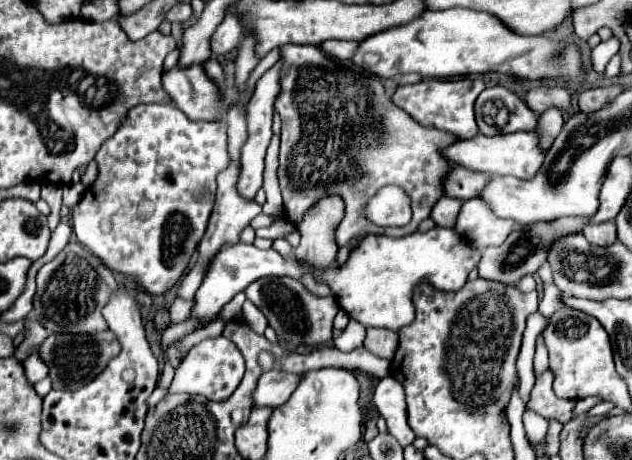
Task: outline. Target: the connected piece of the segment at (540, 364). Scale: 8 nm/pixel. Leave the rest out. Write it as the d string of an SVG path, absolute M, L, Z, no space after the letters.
M537 339L537 353L535 353L535 377L539 377L543 371L547 371L547 349L543 339Z

